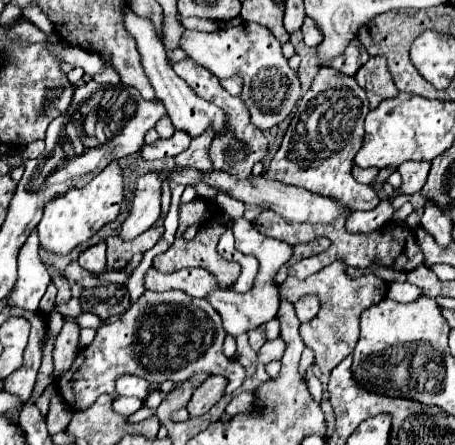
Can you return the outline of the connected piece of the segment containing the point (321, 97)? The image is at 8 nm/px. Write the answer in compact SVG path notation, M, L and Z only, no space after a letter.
M323 67L317 73L311 89L297 103L297 109L293 113L289 129L283 137L283 143L281 143L279 151L275 153L265 177L287 183L287 185L299 185L299 187L305 187L313 193L335 195L335 199L339 199L341 203L347 203L351 207L351 211L357 211L357 209L365 211L365 209L377 207L379 197L377 197L375 189L371 185L357 183L355 177L351 175L351 169L355 163L355 153L363 145L363 135L365 135L363 121L365 121L367 113L369 113L369 101L367 101L363 87L357 85L355 77L349 77L341 71L335 71L333 67Z

